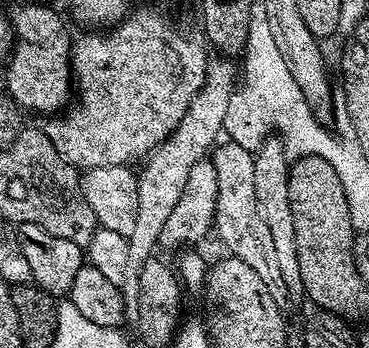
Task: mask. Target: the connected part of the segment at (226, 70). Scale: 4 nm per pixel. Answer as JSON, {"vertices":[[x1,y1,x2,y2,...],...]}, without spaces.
{"vertices":[[219,57,210,60,204,85,191,101,191,106,180,120,179,127,169,136,169,139,153,149,145,159,145,168,139,171,137,181,139,211,136,212,135,230,131,231,128,238,129,264,127,265,127,268,137,271,138,278,143,273,144,264,152,260,155,247,158,248,163,223,175,209,176,203,179,203,192,167,210,154,216,146,217,137,220,138,224,132,227,106,239,77,238,68,236,71,234,65,236,65,234,62,224,61]]}

